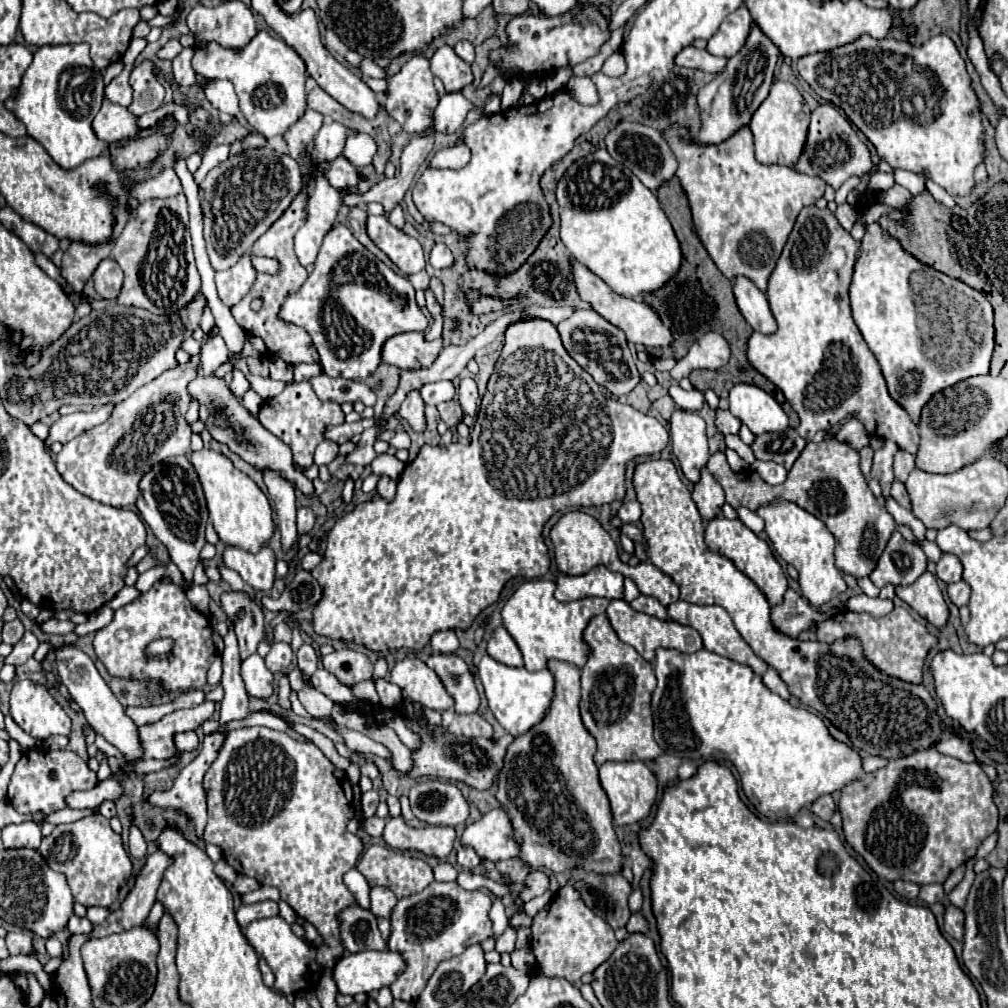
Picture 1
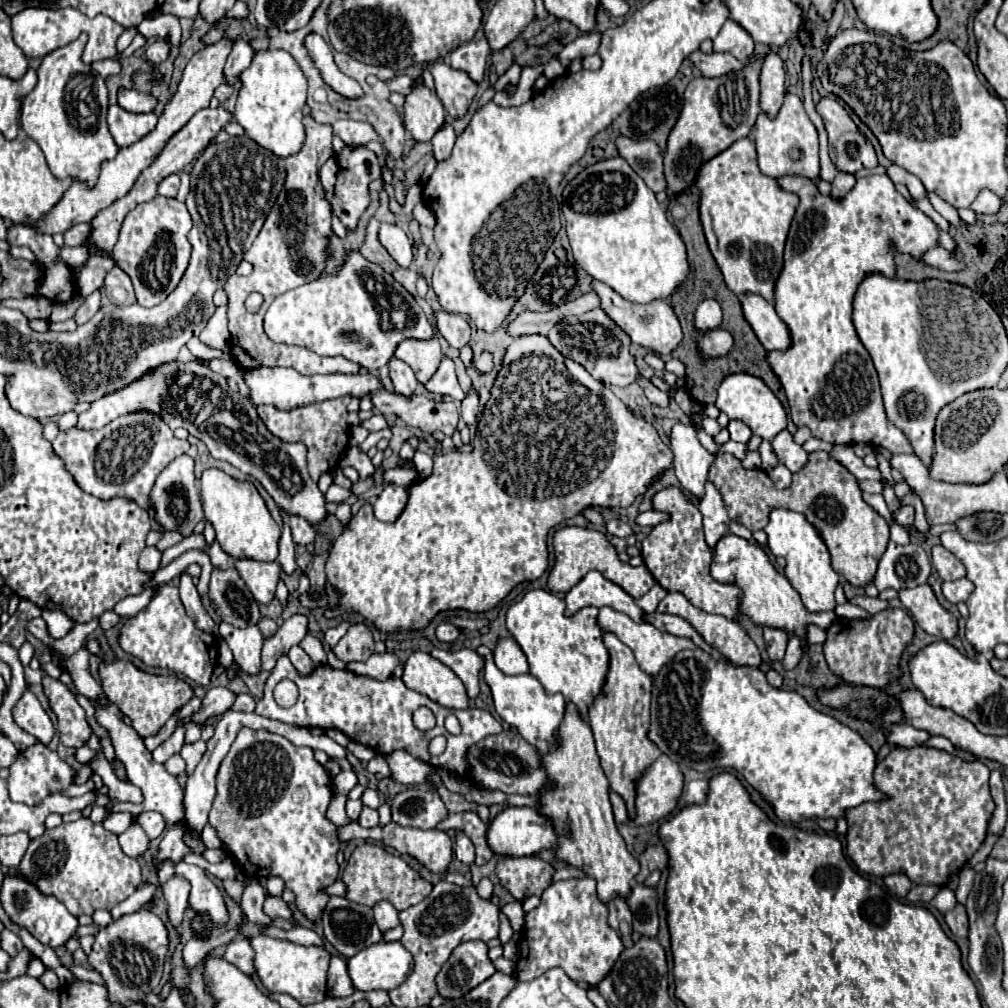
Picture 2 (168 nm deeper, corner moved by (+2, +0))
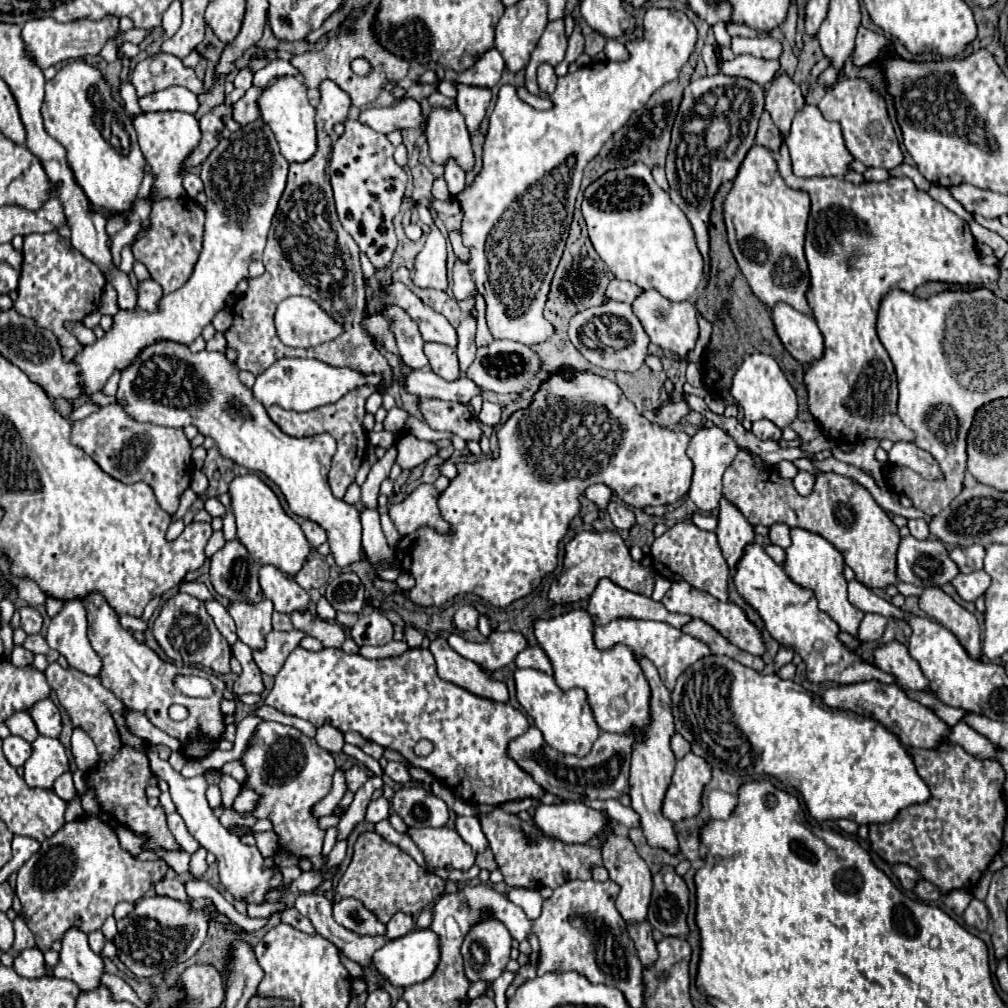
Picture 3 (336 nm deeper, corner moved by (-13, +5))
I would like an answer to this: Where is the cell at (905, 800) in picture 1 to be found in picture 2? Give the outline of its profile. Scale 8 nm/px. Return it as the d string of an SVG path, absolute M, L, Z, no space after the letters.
M930 747L894 749L882 759L874 771L874 787L884 795L882 801L862 803L846 811L846 853L856 867L868 875L886 877L890 873L904 873L912 883L942 887L952 873L956 873L982 845L988 821L994 813L994 801L988 789L990 769L982 761L966 763L946 751Z

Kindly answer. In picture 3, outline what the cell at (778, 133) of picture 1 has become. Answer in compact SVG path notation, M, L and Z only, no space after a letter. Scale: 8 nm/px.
M805 104L791 126L791 132L787 136L787 146L791 152L791 162L793 162L793 172L795 176L803 176L803 178L843 178L847 172L851 172L851 162L853 156L851 152L847 152L845 140L843 140L843 132L839 128L839 124L829 122L823 118L823 114L819 112L817 106L809 106Z

